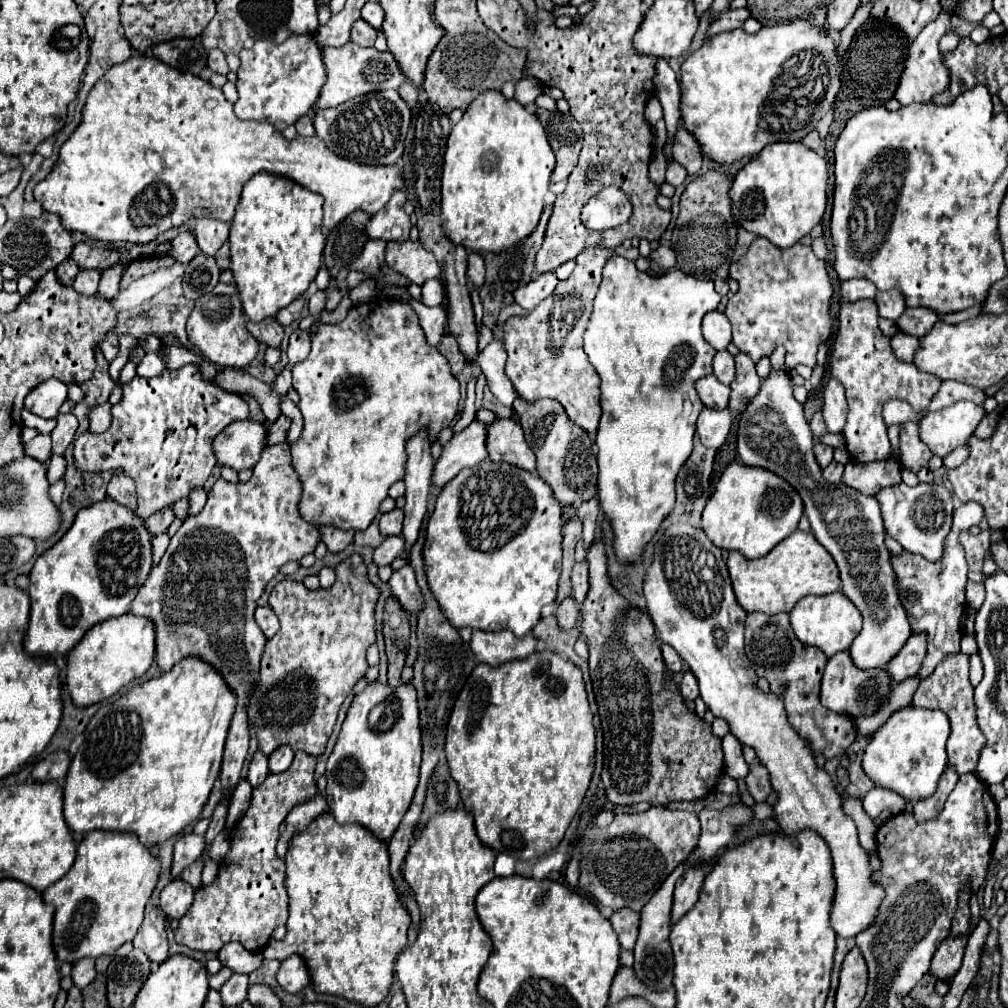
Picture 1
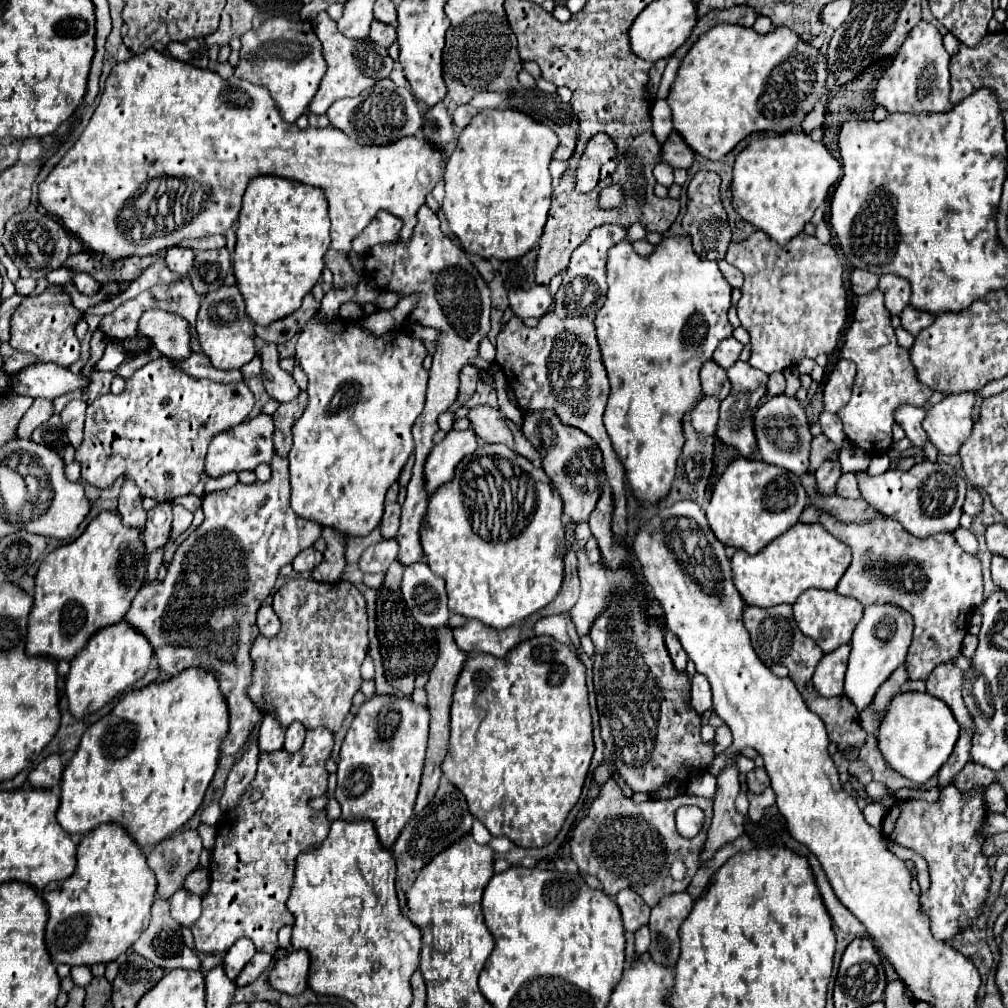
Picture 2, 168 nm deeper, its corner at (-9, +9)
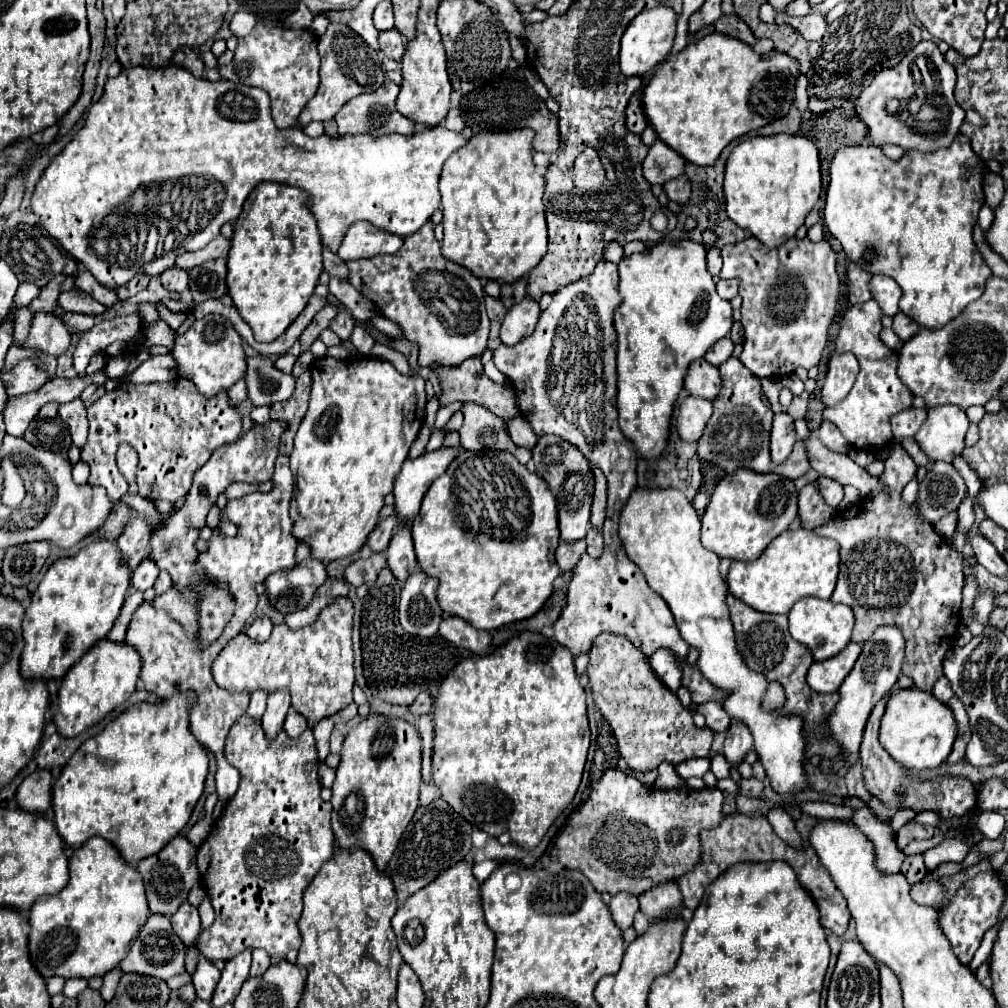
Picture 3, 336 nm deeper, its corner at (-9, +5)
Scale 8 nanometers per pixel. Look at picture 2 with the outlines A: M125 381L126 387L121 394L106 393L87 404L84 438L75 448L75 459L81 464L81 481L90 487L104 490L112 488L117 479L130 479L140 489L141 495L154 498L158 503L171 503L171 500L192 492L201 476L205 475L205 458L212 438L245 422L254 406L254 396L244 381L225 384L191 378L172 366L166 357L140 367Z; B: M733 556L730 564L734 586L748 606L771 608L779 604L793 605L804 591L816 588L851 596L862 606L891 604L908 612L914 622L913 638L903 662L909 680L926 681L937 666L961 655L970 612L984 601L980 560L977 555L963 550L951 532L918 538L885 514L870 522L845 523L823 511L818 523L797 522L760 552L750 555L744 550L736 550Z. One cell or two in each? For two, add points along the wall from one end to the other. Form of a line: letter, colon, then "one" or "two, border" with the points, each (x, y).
A: one
B: two, border (818, 523), (840, 539), (850, 550), (849, 563), (837, 581), (835, 590)

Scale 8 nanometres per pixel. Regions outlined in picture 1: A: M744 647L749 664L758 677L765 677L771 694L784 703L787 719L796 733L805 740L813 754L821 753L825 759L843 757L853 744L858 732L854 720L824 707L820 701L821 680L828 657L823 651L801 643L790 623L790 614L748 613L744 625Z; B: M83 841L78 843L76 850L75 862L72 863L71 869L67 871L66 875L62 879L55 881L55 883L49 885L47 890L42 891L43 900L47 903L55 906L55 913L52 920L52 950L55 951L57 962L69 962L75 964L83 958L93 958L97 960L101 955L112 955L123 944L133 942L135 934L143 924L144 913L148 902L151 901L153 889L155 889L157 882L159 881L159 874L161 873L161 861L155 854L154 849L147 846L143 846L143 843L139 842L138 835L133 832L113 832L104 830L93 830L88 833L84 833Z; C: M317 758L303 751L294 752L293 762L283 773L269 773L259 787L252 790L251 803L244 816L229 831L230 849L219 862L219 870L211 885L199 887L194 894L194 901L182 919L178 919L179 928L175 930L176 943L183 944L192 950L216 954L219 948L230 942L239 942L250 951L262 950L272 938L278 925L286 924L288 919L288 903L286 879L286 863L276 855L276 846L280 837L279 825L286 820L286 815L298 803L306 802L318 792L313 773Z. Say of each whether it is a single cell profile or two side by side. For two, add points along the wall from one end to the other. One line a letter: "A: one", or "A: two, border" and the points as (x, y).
A: one
B: one
C: one

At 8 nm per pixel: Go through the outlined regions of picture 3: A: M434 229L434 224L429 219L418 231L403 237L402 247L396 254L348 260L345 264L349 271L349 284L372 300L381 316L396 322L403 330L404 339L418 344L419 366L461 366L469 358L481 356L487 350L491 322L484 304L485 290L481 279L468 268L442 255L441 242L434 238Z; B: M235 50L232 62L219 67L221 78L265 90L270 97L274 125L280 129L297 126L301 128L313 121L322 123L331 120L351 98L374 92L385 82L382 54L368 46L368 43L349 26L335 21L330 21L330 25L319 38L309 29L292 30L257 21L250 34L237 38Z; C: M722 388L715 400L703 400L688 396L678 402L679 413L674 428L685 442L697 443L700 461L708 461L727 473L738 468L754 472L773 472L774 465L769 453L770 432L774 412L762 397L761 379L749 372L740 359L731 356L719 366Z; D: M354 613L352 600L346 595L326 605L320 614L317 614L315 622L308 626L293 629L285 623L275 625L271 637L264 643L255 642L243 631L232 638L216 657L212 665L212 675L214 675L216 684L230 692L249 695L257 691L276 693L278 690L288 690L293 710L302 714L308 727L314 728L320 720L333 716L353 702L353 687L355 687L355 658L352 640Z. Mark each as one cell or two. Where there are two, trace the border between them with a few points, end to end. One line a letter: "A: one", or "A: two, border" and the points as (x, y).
A: one
B: two, border (317, 38), (320, 79), (315, 93), (299, 113), (298, 125)
C: two, border (712, 401), (712, 413), (703, 430), (703, 434), (697, 442)
D: one

